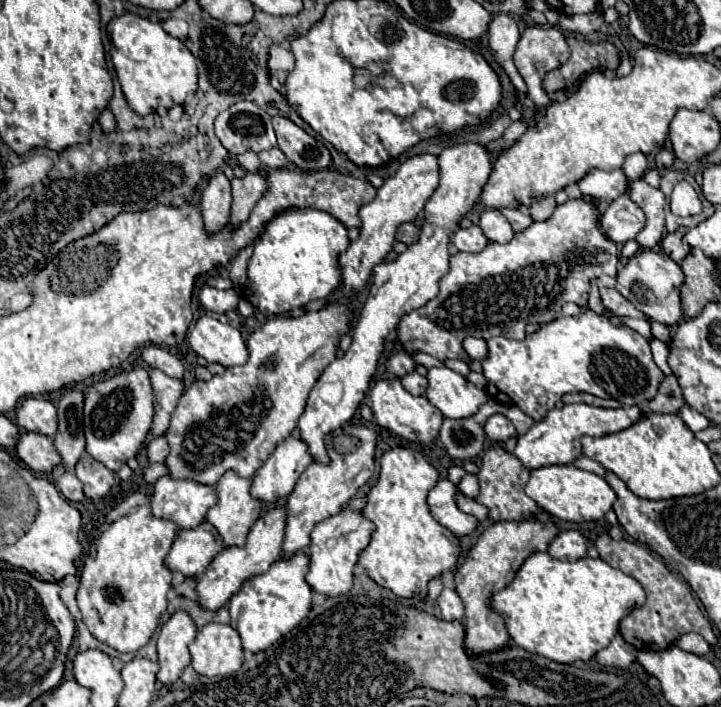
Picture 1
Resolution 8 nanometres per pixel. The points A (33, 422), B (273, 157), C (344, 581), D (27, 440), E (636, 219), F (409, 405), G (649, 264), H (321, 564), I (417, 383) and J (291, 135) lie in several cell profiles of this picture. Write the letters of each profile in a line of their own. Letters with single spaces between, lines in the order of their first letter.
A
B
C H
D
E
F
G
I
J

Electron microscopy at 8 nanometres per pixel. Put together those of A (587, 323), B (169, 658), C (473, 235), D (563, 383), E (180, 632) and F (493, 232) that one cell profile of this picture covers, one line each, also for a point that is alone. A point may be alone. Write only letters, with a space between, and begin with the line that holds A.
A D
B E
C
F

